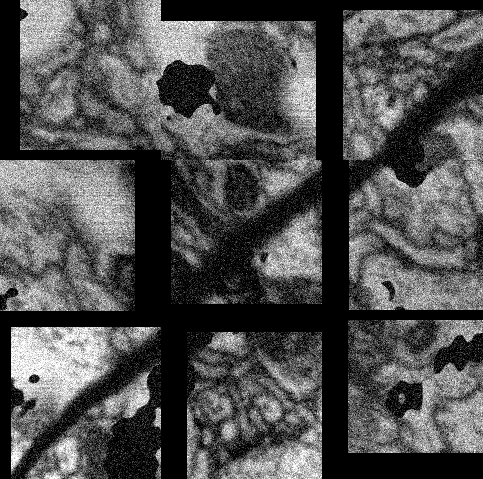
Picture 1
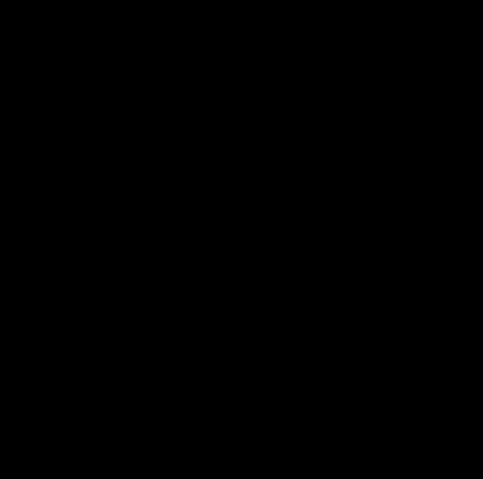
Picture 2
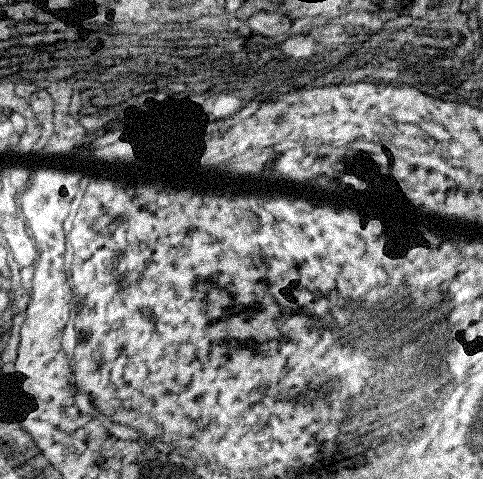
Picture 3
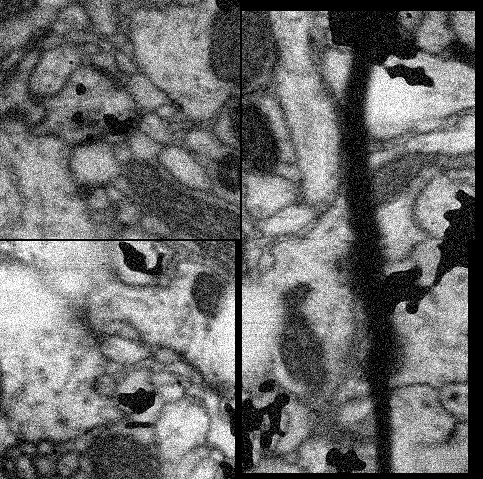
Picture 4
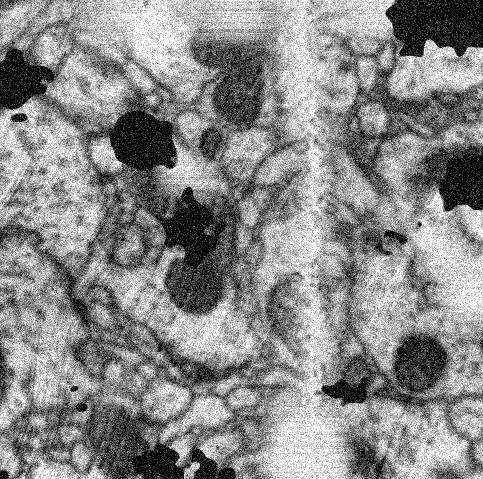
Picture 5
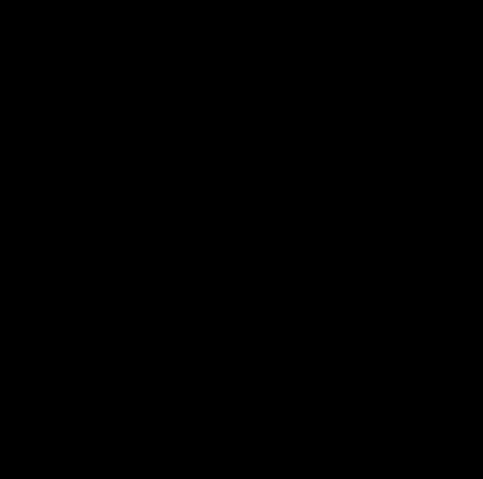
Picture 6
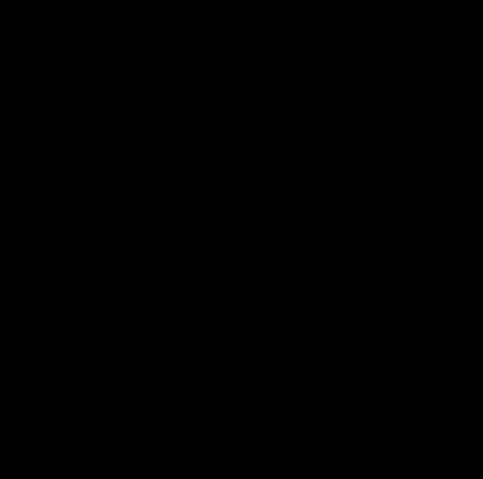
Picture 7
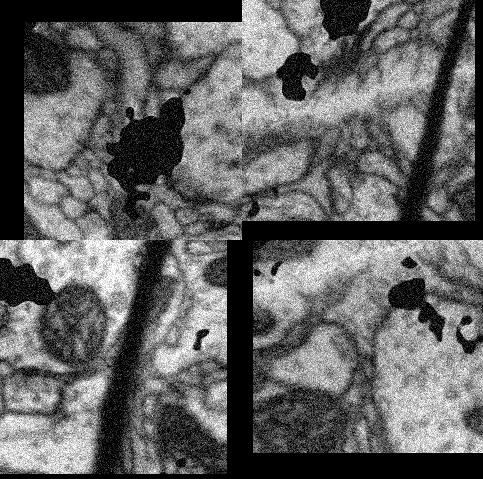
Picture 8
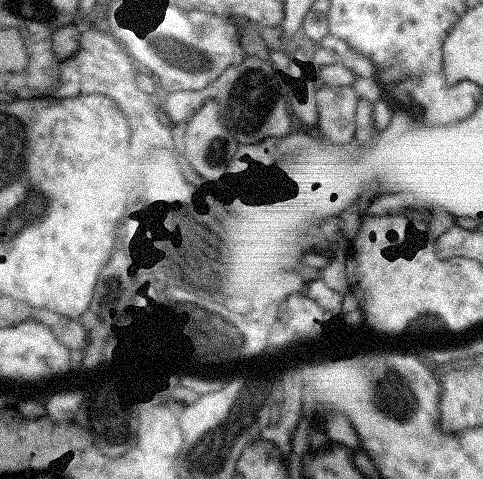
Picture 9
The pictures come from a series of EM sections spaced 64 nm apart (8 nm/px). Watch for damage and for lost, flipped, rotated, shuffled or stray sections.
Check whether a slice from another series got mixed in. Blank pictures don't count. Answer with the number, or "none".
3

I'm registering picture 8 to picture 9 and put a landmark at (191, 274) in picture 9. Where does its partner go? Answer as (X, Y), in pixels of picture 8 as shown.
(308, 446)

